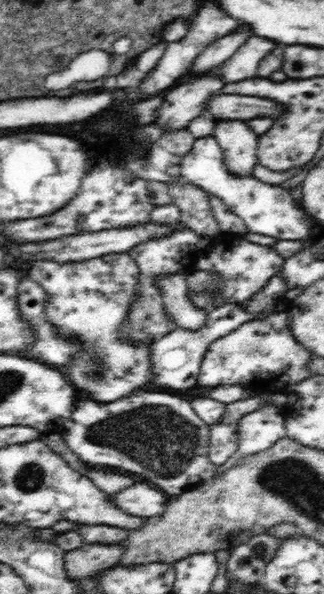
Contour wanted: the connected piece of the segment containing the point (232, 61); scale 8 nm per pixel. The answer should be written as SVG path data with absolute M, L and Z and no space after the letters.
M250 37L234 57L230 57L222 67L220 67L220 77L224 83L236 83L244 79L252 79L256 75L256 67L260 59L272 51L276 43L262 39L262 37Z

